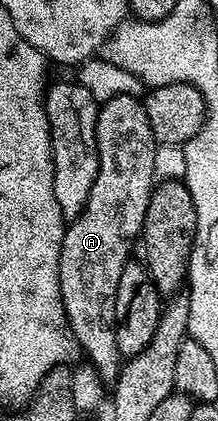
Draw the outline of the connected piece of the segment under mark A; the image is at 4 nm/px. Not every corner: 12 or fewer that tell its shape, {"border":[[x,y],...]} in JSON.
{"border":[[139,97],[99,105],[100,167],[60,256],[74,341],[106,388],[114,298],[154,183]]}

